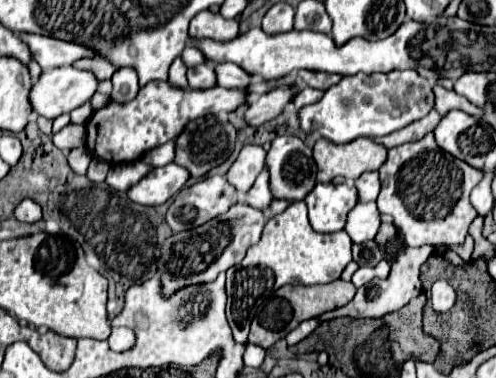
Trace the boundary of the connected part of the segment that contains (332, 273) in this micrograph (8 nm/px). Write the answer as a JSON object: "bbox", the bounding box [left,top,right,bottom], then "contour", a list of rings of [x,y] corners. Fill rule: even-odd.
{"bbox":[226,202,352,344],"contour":[[[294,202],[282,214],[270,218],[260,240],[248,248],[244,260],[226,272],[226,318],[234,340],[246,344],[258,298],[274,294],[284,284],[326,284],[340,278],[352,260],[350,246],[352,240],[344,230],[332,234],[314,232],[308,222],[306,202]]]}

